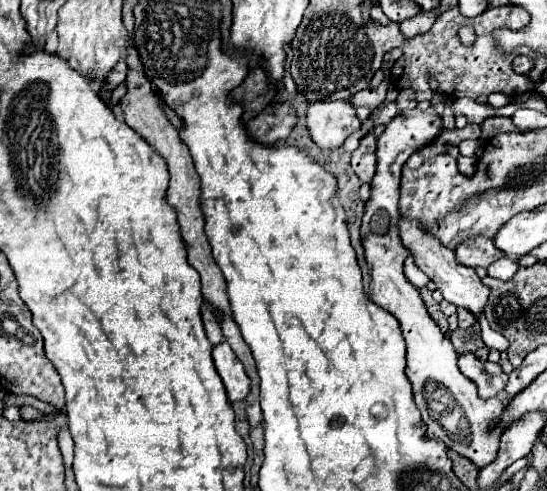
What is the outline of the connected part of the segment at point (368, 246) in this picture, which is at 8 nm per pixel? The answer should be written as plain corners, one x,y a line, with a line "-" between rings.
429,107
425,111
421,111
421,109
399,111
399,115
393,121
387,123
387,129
377,139
377,171
375,171
375,177
373,177
373,183
371,183
371,199
365,205
361,237
363,237
363,247
365,247
365,259
367,259
367,265
369,265
369,271
371,271
371,281
373,281
371,287
369,287
369,297
371,297
373,303
383,307
391,315
395,315
395,319
401,325
405,347
407,347
405,375
413,385
413,401
421,411
423,423
427,425
427,435
441,439
451,451
455,451
455,453
463,455
465,459
469,459
471,463
475,463
477,469
483,469
497,455
499,437
501,437
501,431
503,431
499,421
501,421
501,415
505,411
505,405
497,397
487,399
487,401
479,399
475,383
471,383
471,379
467,379
459,371
457,353
455,353
449,337
445,333
441,333
437,323
429,317
429,313
425,309
425,303
419,297
419,289
415,289
407,281
407,277
403,275
403,261
407,259
409,251
399,243
399,235
397,235
397,221
401,217
399,205
397,205
399,203
399,185
401,185
401,167
409,159
409,155
417,153
421,147
431,143
441,133
441,129
443,129
441,127
441,115
433,107

